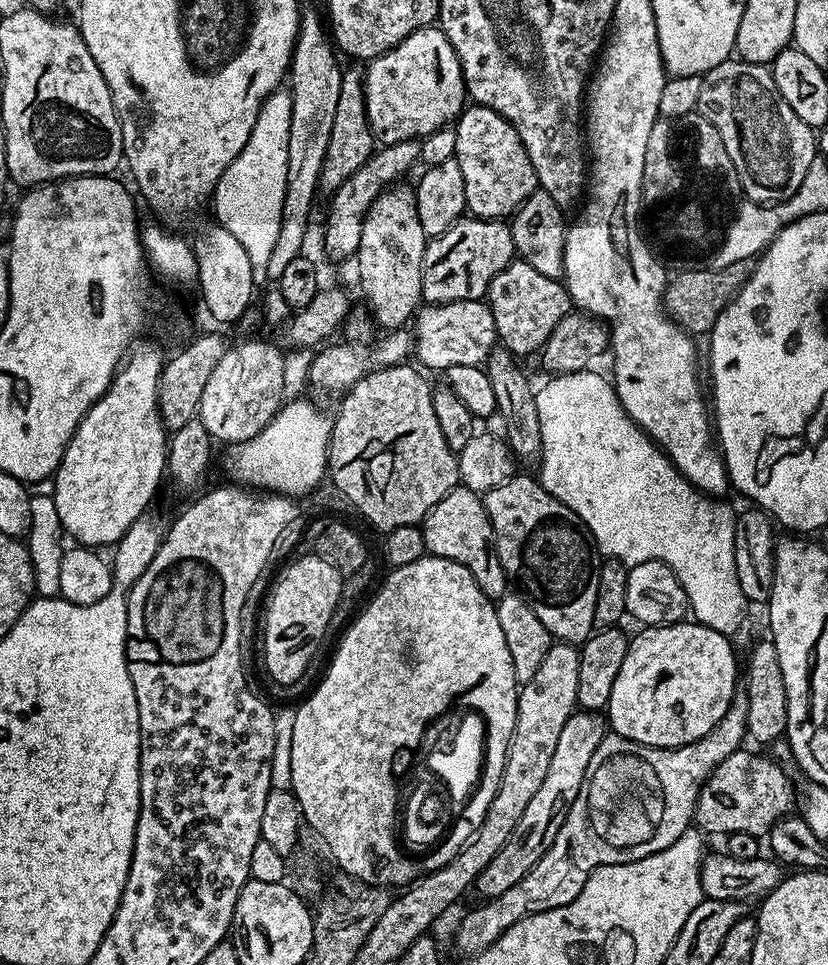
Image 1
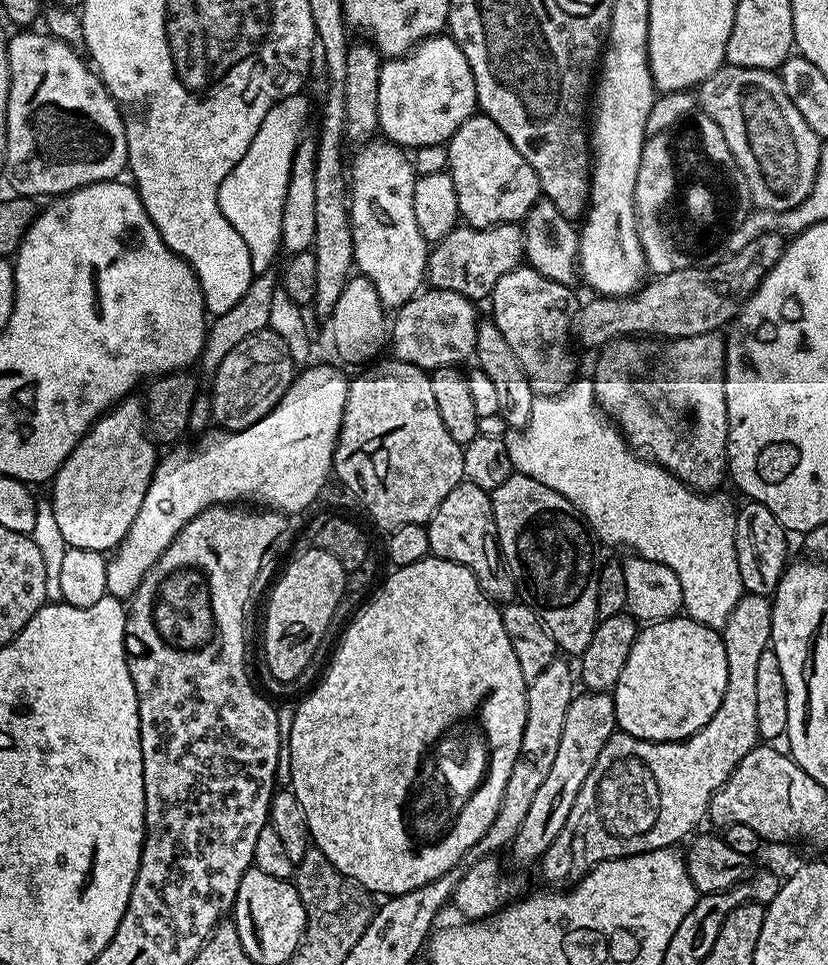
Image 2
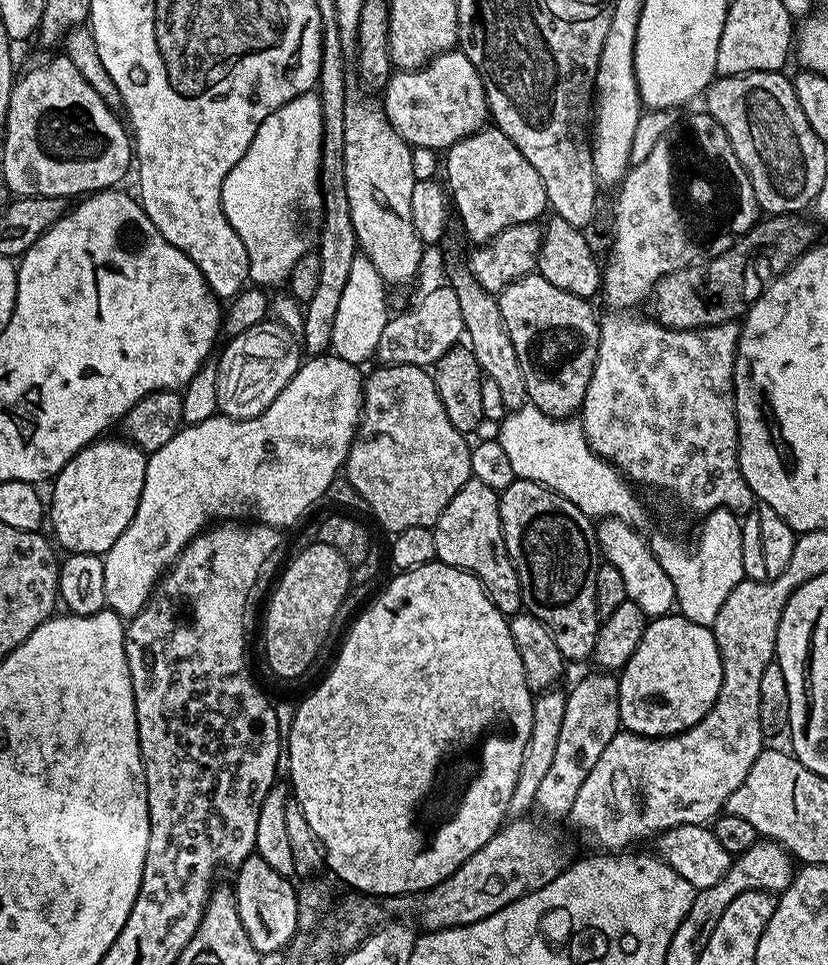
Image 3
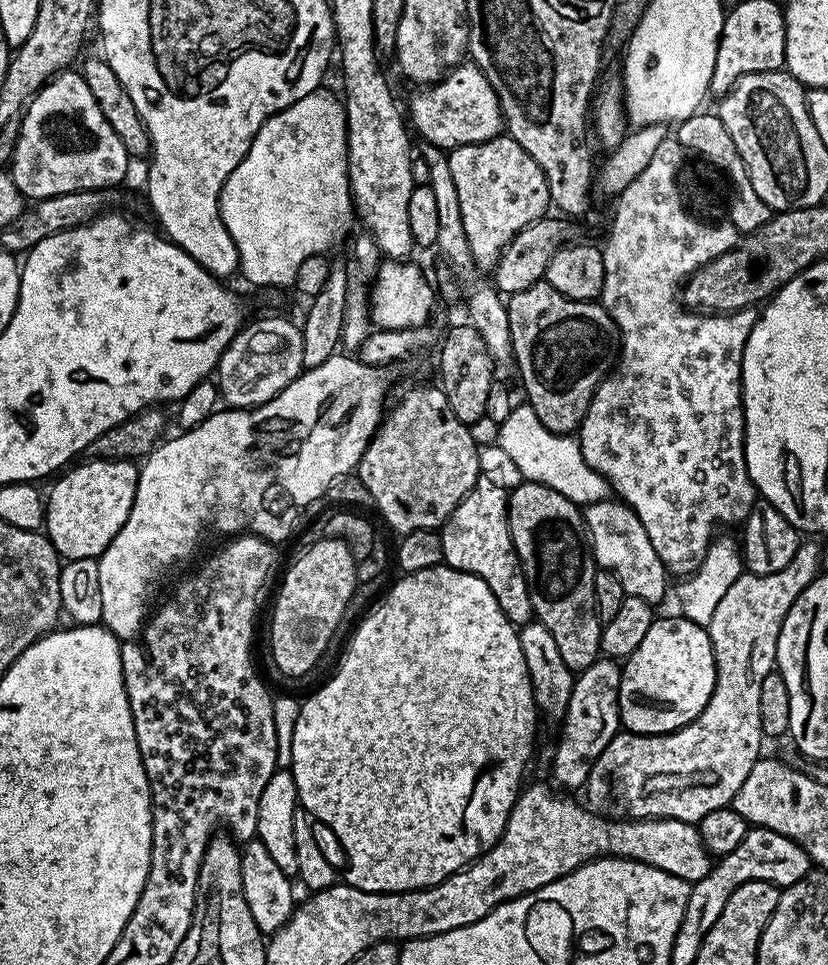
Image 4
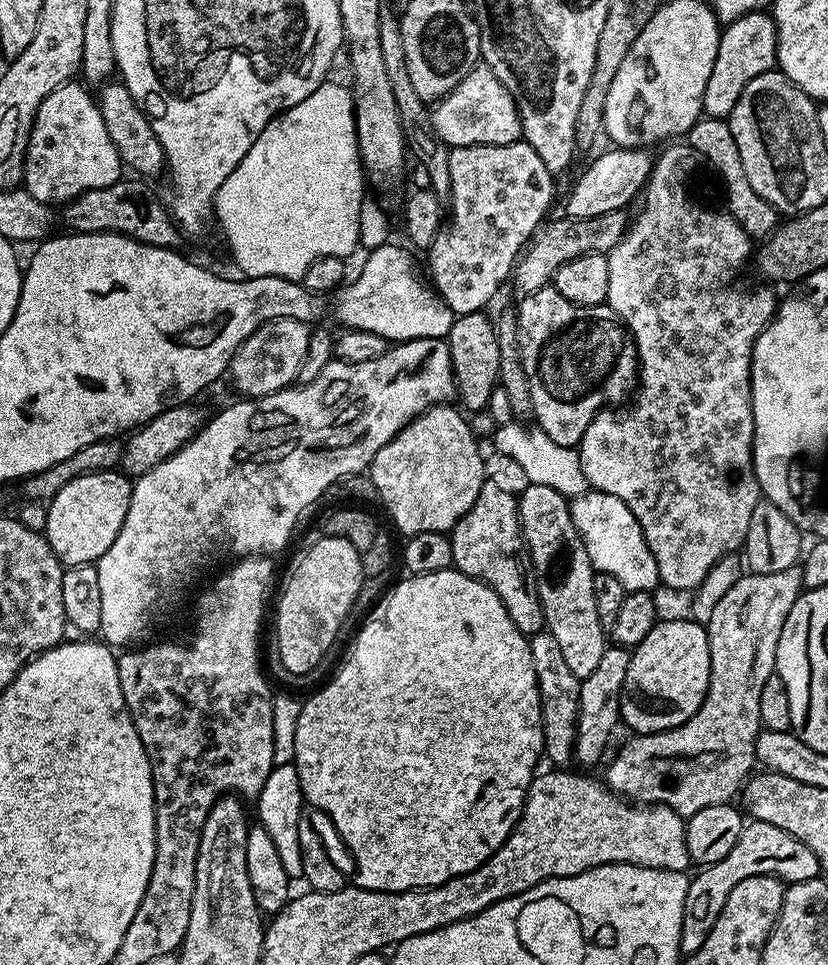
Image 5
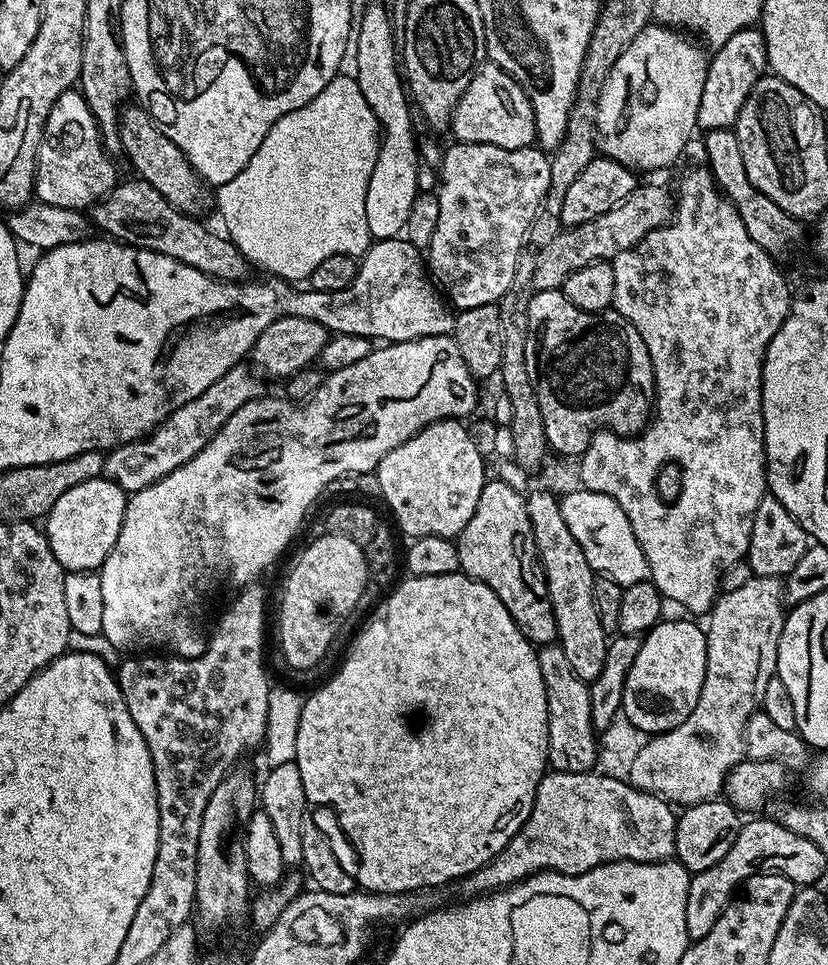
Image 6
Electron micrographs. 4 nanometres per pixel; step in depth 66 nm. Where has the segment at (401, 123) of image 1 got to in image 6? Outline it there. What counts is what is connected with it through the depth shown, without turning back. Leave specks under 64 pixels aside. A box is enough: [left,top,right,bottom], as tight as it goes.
[450,62,537,150]

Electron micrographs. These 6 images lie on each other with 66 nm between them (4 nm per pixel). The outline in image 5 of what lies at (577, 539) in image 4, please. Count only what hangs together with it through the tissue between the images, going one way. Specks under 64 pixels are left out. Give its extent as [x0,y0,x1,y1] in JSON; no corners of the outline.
[518,484,606,681]

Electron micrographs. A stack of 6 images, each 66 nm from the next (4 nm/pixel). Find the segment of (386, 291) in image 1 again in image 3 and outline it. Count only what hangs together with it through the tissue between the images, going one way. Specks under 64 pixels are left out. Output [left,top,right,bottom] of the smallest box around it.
[344,83,426,286]

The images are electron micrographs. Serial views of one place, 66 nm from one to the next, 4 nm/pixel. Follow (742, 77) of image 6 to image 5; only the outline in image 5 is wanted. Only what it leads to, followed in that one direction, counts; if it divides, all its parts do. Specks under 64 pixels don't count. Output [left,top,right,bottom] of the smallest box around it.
[703,10,776,118]

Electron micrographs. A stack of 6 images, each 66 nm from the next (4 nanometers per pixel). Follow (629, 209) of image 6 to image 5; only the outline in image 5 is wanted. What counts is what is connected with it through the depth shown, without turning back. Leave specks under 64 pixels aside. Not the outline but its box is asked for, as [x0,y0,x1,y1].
[514,211,626,294]

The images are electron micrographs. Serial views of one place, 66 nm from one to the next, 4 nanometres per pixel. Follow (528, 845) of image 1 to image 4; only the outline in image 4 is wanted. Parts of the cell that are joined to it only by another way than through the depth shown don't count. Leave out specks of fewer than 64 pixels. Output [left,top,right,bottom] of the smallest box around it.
[552,658,622,790]

